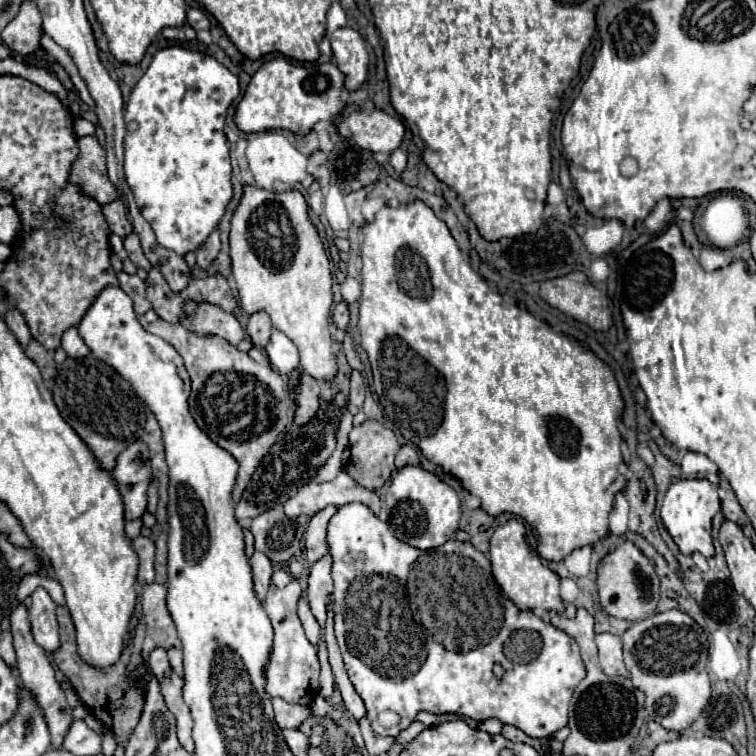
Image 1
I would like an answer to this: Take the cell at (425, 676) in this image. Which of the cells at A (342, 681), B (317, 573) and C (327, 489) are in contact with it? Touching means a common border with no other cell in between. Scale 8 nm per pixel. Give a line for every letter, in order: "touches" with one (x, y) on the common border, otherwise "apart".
A: touches (343, 662)
B: touches (331, 578)
C: touches (363, 504)

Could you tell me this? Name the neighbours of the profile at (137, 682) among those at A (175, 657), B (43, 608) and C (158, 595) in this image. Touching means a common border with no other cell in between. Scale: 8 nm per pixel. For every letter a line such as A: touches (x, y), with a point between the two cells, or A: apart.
A: apart
B: touches (58, 629)
C: touches (146, 672)

